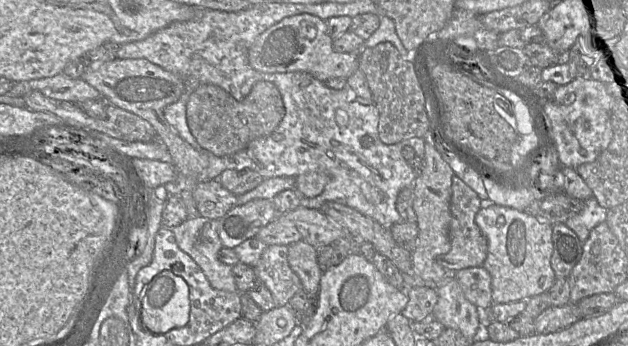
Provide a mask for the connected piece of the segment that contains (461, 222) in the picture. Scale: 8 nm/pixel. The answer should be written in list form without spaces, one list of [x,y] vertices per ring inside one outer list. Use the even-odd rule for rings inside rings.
[[[454,175],[450,200],[451,221],[449,225],[449,240],[451,249],[448,253],[437,257],[437,263],[440,266],[450,271],[458,271],[483,265],[488,253],[488,241],[475,222],[475,217],[480,208],[481,199],[478,194],[458,176]]]

